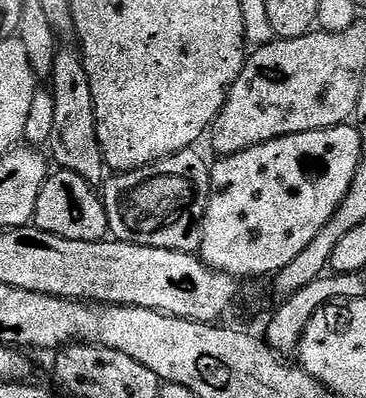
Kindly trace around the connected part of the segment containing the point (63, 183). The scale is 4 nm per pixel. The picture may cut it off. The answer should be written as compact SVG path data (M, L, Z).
M55 169L40 188L33 225L52 236L85 242L103 241L110 229L99 191L91 183L76 176L76 172L59 169Z

